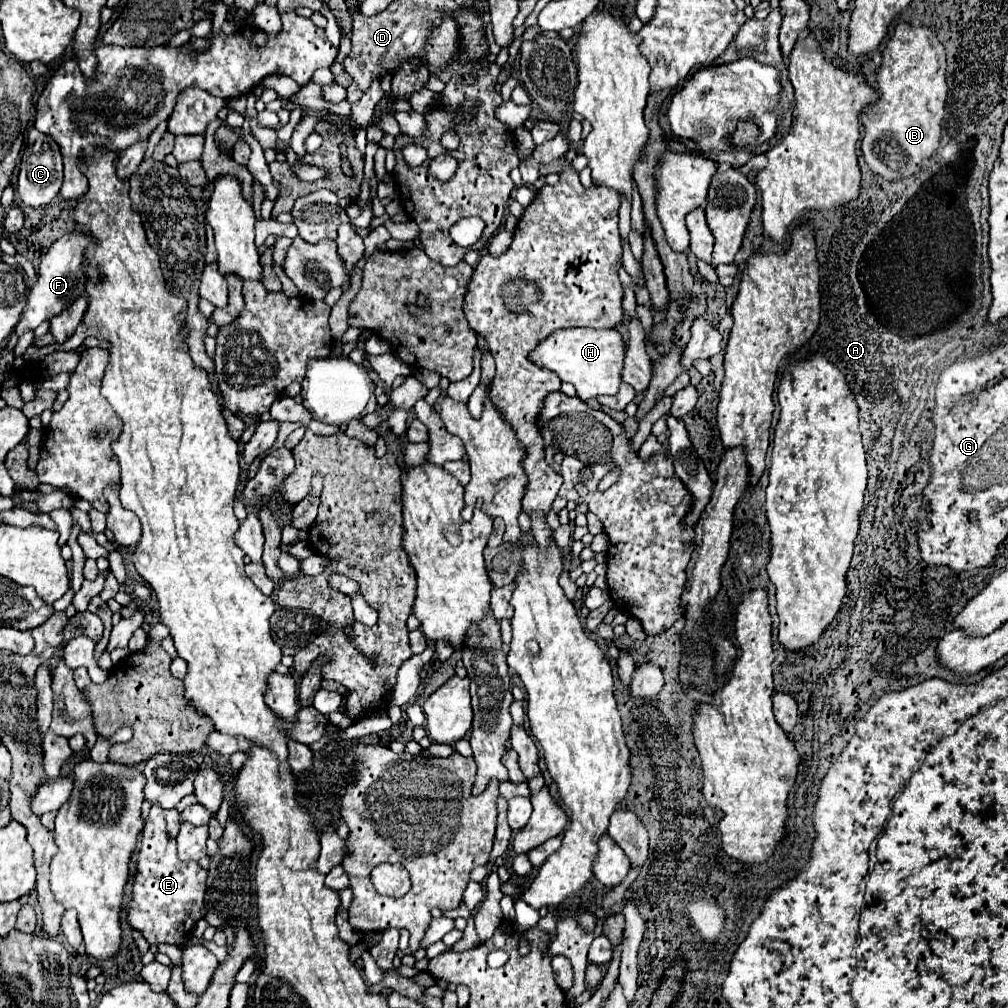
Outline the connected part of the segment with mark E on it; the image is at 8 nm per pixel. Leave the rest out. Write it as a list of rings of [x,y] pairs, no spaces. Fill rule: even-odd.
[[[154,804],[146,818],[142,848],[138,854],[138,874],[134,884],[134,898],[128,910],[132,928],[144,932],[150,944],[180,944],[192,934],[192,926],[204,916],[204,894],[208,872],[198,862],[182,862],[176,852],[176,836],[180,832],[180,812],[164,810]]]

